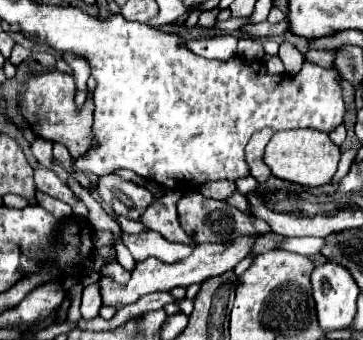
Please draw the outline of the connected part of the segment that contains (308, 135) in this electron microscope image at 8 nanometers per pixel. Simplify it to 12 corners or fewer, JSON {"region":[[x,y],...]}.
{"region":[[279,130],[265,146],[273,176],[323,186],[341,150],[325,132]]}

